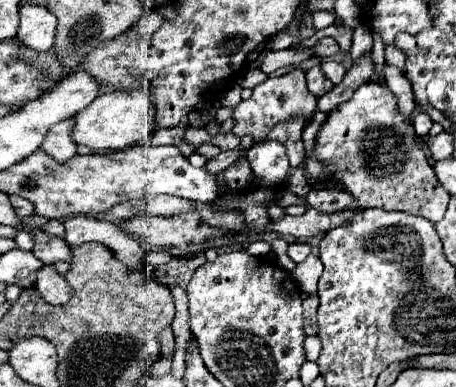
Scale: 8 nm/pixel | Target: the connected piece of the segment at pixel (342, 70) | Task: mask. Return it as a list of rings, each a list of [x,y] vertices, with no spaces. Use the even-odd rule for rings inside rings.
[[[324,60],[324,62],[322,62],[322,72],[324,72],[334,84],[338,84],[338,82],[344,78],[344,74],[346,74],[346,66],[344,66],[342,62],[338,62],[338,60]]]

